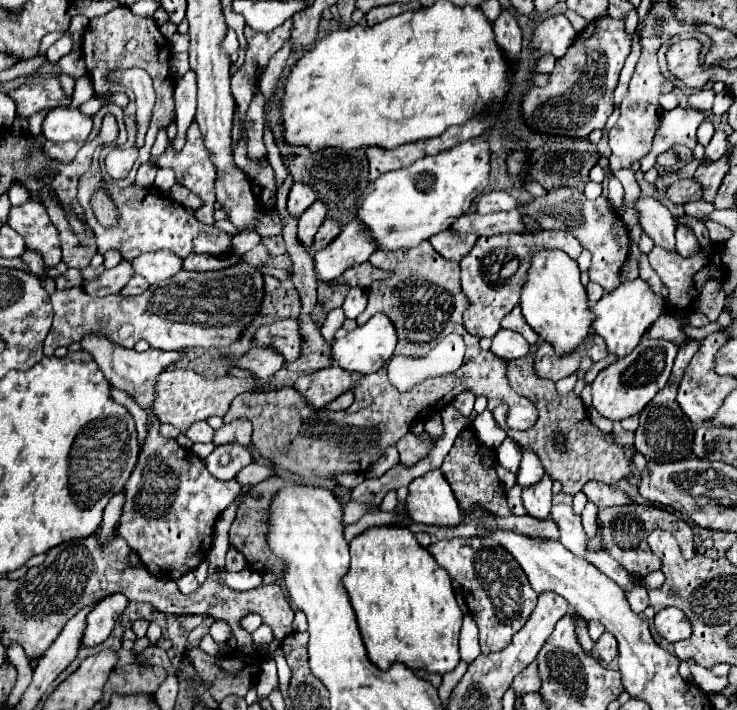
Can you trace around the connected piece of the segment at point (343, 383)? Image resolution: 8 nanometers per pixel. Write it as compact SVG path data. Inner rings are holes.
M330 365L326 369L302 375L294 387L306 395L308 403L312 403L312 407L322 407L328 405L330 401L334 401L336 397L340 397L342 393L350 391L350 381L356 383L356 379L360 381L364 375L356 373L356 371L344 371L338 365Z

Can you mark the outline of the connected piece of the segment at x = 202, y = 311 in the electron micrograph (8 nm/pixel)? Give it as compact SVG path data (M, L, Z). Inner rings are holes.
M260 241L256 247L252 247L248 253L240 257L238 263L218 269L218 271L180 271L174 277L166 279L164 283L150 285L148 291L136 297L126 297L122 293L106 295L106 297L92 297L84 291L84 287L72 287L64 291L56 291L50 301L54 305L54 323L52 329L44 341L44 355L52 355L56 347L80 341L88 333L102 335L106 333L112 341L120 343L122 347L134 347L140 339L146 339L150 347L156 349L186 349L186 347L230 347L240 341L246 327L256 319L256 315L262 309L264 299L264 279L262 279L262 267L268 261L268 249Z

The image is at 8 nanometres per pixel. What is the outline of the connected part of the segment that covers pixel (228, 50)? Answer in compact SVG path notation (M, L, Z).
M228 27L228 31L226 31L226 37L222 39L220 47L222 47L222 51L224 51L226 55L232 55L232 53L238 49L238 39L236 39L236 33L234 33L230 27Z

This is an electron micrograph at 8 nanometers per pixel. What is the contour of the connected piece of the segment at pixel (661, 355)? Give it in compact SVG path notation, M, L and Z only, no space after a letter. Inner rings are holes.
M644 337L630 355L618 359L616 363L608 365L598 373L598 377L592 383L592 405L612 421L622 421L630 415L638 415L642 407L646 407L646 403L650 403L652 397L668 383L676 353L678 345L674 341L650 341L648 337Z

